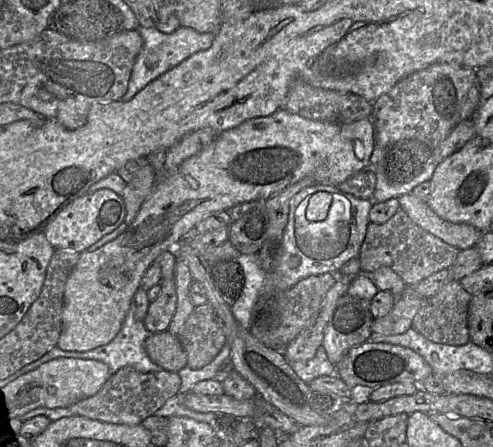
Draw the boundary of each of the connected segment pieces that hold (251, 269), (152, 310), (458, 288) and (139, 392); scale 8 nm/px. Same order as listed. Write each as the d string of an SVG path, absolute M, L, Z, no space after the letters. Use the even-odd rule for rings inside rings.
M316 185L299 191L289 204L282 254L272 272L266 274L260 268L256 254L240 254L235 260L241 265L245 276L243 292L232 305L233 316L240 326L249 329L253 308L266 284L286 290L309 276L339 273L345 263L358 257L370 223L369 212L372 205L372 200L356 198L337 186ZM292 256L298 256L301 260L296 268L289 266Z
M162 278L159 285L161 292L149 304L147 314L143 319L145 328L153 334L168 330L177 304L175 279Z
M450 281L434 295L424 300L424 304L415 315L411 327L434 343L452 346L467 344L470 342L467 319L471 296L459 281Z
M124 367L111 375L102 388L94 395L68 407L74 416L113 424L136 425L153 415L170 397L177 394L181 379L177 372L140 372Z

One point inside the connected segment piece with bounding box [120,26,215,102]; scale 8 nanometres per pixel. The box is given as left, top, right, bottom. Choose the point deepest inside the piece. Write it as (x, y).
(160, 52)

